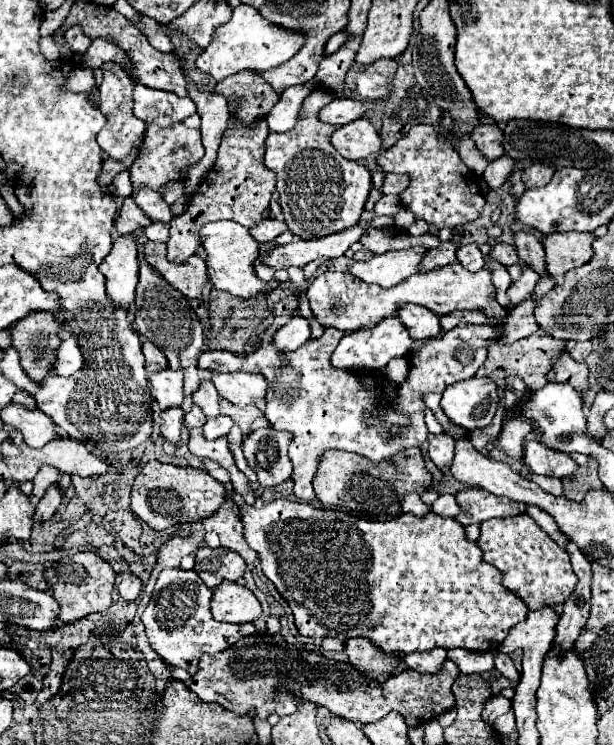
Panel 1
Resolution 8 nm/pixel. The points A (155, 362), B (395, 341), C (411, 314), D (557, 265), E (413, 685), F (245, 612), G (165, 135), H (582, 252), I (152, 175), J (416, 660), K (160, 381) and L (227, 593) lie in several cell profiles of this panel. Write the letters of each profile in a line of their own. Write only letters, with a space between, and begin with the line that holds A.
A
B
C
D H
E
F L
G I
J
K

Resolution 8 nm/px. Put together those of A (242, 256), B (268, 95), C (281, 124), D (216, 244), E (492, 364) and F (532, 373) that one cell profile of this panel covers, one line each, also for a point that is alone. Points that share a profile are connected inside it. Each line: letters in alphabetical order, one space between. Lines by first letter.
A D
B
C
E F

